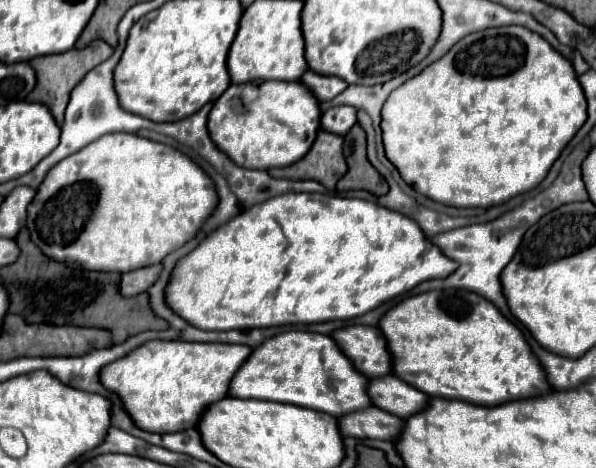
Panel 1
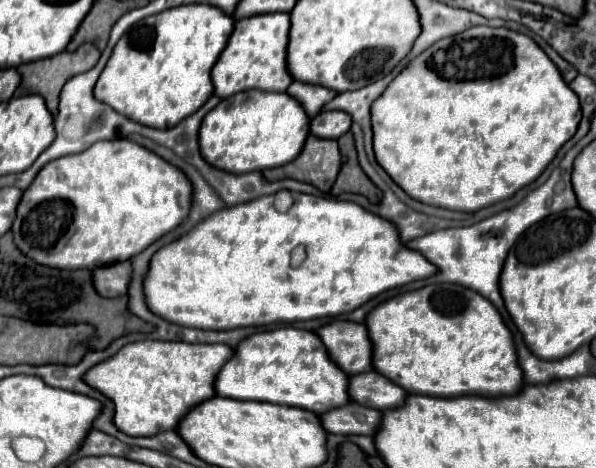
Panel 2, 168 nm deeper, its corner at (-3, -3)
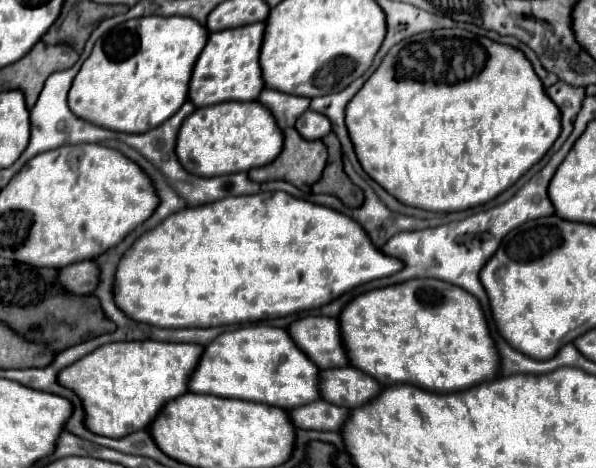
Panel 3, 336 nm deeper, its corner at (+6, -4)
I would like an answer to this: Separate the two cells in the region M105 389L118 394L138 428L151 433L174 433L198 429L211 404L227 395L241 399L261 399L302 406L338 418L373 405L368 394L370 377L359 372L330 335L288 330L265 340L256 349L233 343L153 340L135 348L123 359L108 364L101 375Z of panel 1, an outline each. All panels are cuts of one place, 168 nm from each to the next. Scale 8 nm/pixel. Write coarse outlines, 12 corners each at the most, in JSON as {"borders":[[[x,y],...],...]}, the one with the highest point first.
{"borders":[[[330,335],[265,340],[233,398],[338,418],[373,405]],[[153,340],[102,370],[138,428],[198,429],[253,349]]]}

